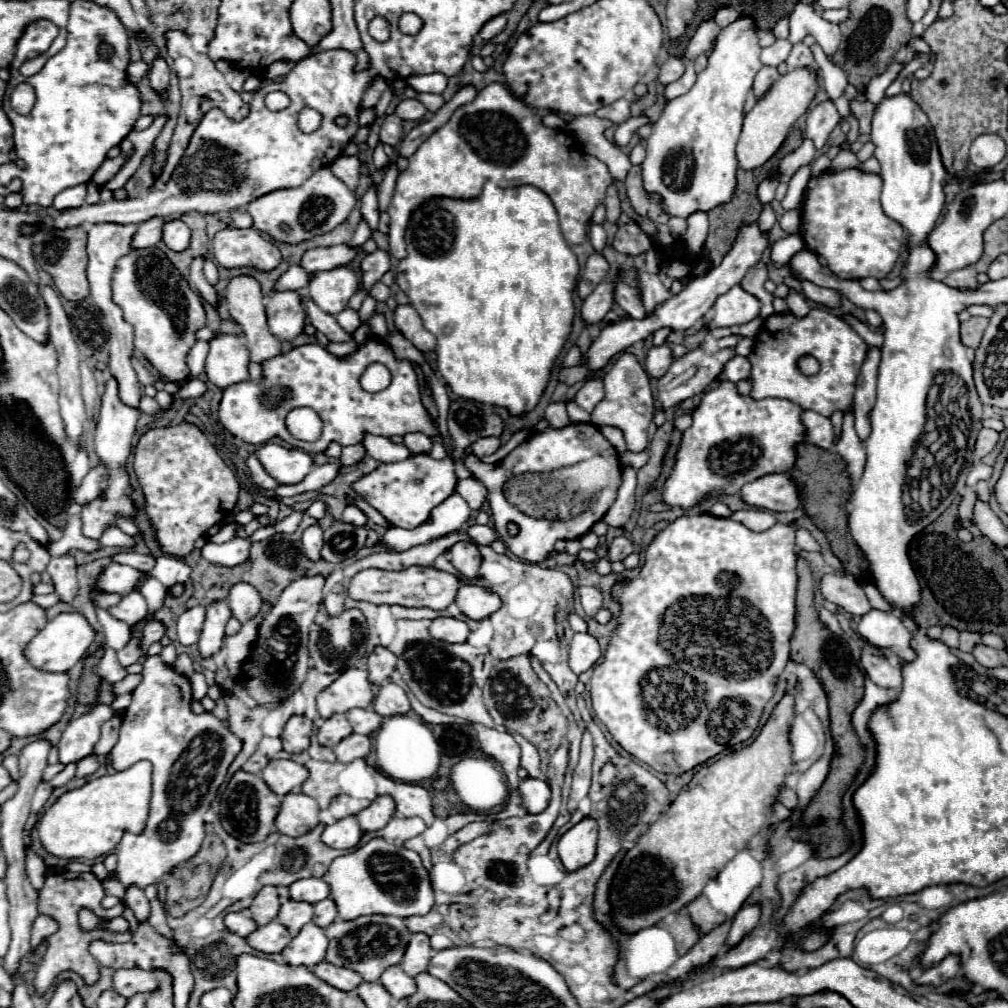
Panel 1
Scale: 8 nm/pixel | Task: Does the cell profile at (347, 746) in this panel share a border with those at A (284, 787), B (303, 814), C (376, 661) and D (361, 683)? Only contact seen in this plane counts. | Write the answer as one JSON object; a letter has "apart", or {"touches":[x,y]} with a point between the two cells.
{"A":"apart","B":"apart","C":"apart","D":"apart"}

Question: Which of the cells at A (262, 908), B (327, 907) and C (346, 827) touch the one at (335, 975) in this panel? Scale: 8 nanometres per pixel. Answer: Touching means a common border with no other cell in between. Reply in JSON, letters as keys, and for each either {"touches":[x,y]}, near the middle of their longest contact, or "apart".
{"A":"apart","B":"apart","C":"apart"}

